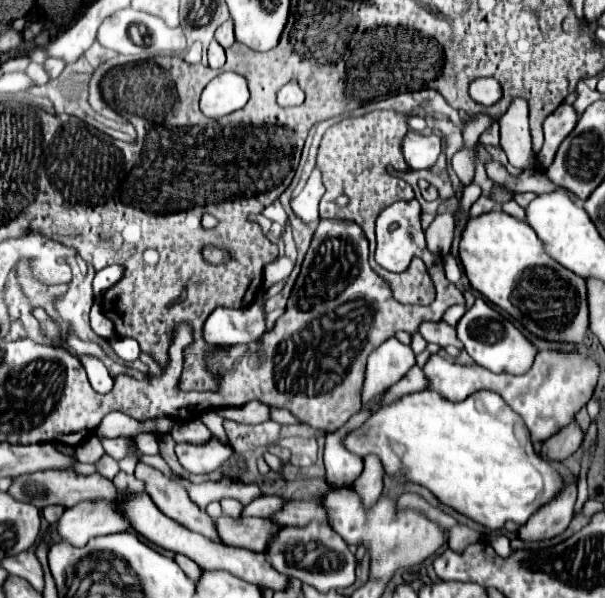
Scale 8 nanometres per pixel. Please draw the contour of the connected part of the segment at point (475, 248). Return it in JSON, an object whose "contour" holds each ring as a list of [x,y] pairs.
{"contour":[[[503,210],[469,218],[463,228],[459,258],[471,286],[491,304],[505,310],[533,336],[549,342],[583,344],[589,332],[587,284],[547,256],[535,230]]]}

